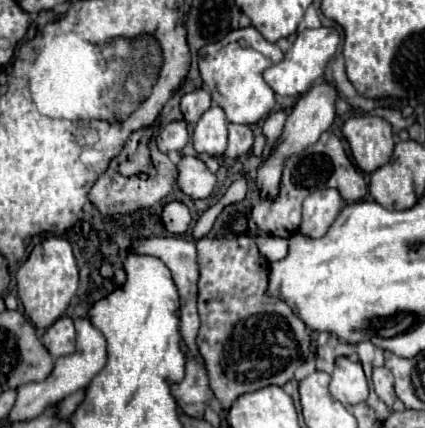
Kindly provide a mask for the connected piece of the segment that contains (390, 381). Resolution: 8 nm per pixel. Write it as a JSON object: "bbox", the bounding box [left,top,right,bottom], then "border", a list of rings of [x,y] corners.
{"bbox":[372,366,396,408],"border":[[[380,366],[372,370],[372,384],[376,394],[380,396],[380,400],[386,402],[386,406],[392,408],[392,404],[396,402],[396,394],[394,394],[394,376],[388,368]]]}

